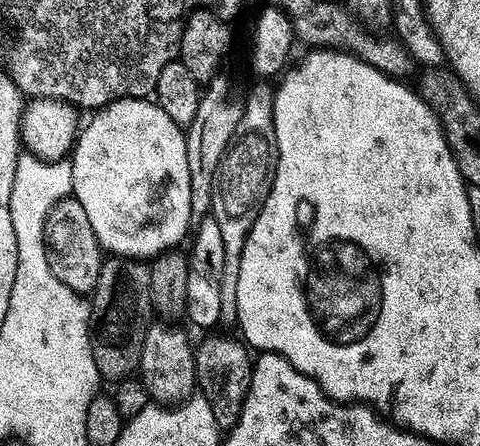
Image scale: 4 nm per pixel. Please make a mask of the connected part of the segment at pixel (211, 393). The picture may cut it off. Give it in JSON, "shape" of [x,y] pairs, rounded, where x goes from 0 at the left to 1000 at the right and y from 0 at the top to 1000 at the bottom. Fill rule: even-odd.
{"shape":[[[438,753],[421,774],[404,780],[408,870],[433,901],[433,910],[442,910],[442,937],[450,937],[450,955],[456,964],[477,964],[492,955],[508,919],[527,827],[523,783],[502,760],[485,762],[479,753]]]}

